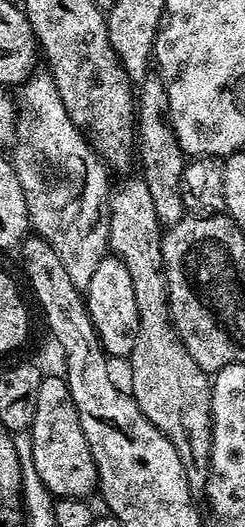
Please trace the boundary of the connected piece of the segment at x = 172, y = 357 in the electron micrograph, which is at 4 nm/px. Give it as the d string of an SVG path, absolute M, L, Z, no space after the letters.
M134 174L118 188L116 185L109 197L109 246L112 255L118 256L131 274L131 287L135 290L136 309L139 310L135 350L127 358L127 388L141 413L175 446L189 474L190 485L201 490L209 475L209 443L213 433L211 376L191 358L173 328L165 285L162 235L163 225L155 218L151 190L147 190L145 179Z

